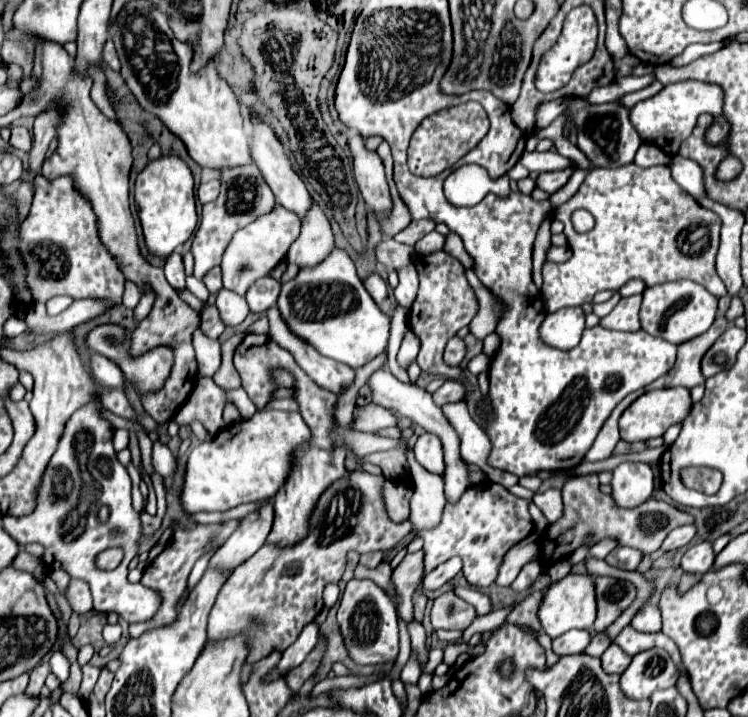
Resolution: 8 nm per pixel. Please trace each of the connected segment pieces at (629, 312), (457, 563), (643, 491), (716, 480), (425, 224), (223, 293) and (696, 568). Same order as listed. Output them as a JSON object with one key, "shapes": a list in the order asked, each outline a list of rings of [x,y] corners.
{"shapes":[[[[641,296],[621,298],[619,304],[611,310],[611,314],[601,318],[599,324],[603,328],[611,328],[611,330],[637,332],[641,328],[641,324],[639,324],[639,306],[641,306]]],[[[451,558],[451,560],[447,560],[445,564],[441,564],[441,566],[437,566],[431,574],[427,574],[425,576],[425,580],[423,580],[423,586],[427,588],[427,590],[439,590],[445,582],[449,582],[459,570],[461,570],[461,558]]],[[[623,462],[613,470],[611,498],[619,508],[635,508],[653,492],[653,470],[649,464]]],[[[689,468],[689,470],[683,470],[681,482],[691,490],[697,490],[703,494],[715,494],[721,486],[721,474],[719,470],[713,470],[713,468]]],[[[423,220],[423,222],[411,222],[405,230],[401,230],[399,234],[395,234],[393,240],[401,242],[401,244],[415,246],[415,242],[417,242],[419,238],[423,238],[425,234],[429,234],[433,228],[435,228],[435,222],[429,222],[429,220]]],[[[221,288],[219,294],[217,294],[217,300],[215,300],[219,312],[221,312],[221,318],[225,324],[229,326],[237,326],[245,320],[245,316],[249,314],[249,306],[245,302],[243,296],[227,290],[227,288]]],[[[701,542],[691,546],[681,560],[681,568],[685,572],[695,572],[695,574],[709,572],[713,564],[715,564],[715,552],[711,548],[711,542]]]]}

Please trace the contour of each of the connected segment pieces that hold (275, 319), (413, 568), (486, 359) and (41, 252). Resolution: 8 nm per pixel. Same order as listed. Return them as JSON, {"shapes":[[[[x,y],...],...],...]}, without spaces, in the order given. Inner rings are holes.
{"shapes":[[[[273,306],[267,312],[269,318],[269,336],[283,346],[285,350],[289,350],[293,354],[293,358],[297,360],[297,364],[323,388],[341,394],[345,386],[349,386],[355,378],[355,370],[349,368],[347,364],[335,362],[331,358],[321,356],[309,342],[305,342],[303,338],[299,338],[297,334],[293,334],[287,326],[287,322],[283,322],[283,316],[279,314],[279,308]]],[[[423,552],[407,554],[399,566],[393,568],[391,584],[395,590],[395,604],[397,612],[403,620],[413,618],[413,602],[411,596],[417,588],[417,584],[423,580]]],[[[477,354],[475,358],[469,360],[467,368],[469,368],[471,374],[477,376],[479,372],[487,372],[487,370],[489,370],[489,364],[491,364],[491,356],[487,356],[487,354]]],[[[45,176],[33,178],[33,204],[21,228],[21,252],[27,262],[27,284],[37,302],[49,300],[57,294],[71,298],[115,298],[121,304],[125,276],[119,270],[113,254],[103,246],[99,236],[99,220],[91,202],[77,190],[71,176],[49,180]]]]}

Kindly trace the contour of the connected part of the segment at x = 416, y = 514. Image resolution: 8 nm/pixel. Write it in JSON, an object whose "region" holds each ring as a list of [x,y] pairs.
{"region":[[[412,448],[407,450],[407,461],[413,478],[413,498],[411,498],[411,524],[417,532],[433,530],[441,522],[445,508],[443,480],[427,472],[414,456]]]}

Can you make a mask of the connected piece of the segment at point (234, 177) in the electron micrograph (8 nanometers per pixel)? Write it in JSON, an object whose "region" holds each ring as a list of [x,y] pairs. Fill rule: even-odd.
{"region":[[[255,164],[243,166],[243,168],[239,166],[235,170],[223,170],[221,194],[215,202],[209,202],[207,206],[203,206],[201,222],[199,222],[199,226],[195,230],[195,236],[193,236],[193,244],[191,244],[191,252],[195,256],[193,276],[197,280],[203,280],[203,276],[213,266],[219,266],[223,250],[231,242],[233,234],[239,228],[247,226],[247,222],[255,220],[259,214],[267,214],[267,210],[271,210],[271,206],[275,206],[275,196],[271,194],[269,186],[263,182],[263,176],[259,174]]]}

